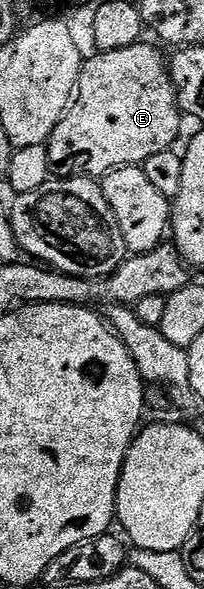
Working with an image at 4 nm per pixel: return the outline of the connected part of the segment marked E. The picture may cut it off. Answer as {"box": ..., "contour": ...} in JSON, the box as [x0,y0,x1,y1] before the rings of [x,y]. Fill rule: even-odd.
{"box":[46,43,181,179],"contour":[[[140,43],[133,47],[121,47],[121,51],[109,51],[108,53],[96,52],[94,54],[95,57],[88,56],[86,60],[84,60],[83,70],[79,72],[79,84],[75,90],[75,96],[71,104],[67,106],[67,112],[63,114],[63,117],[57,123],[53,135],[46,143],[52,170],[59,172],[60,169],[60,174],[70,175],[72,177],[99,179],[113,172],[114,169],[120,169],[123,165],[142,166],[143,161],[149,159],[149,155],[157,155],[157,151],[165,151],[176,144],[174,141],[179,137],[179,117],[181,118],[179,95],[175,84],[171,81],[169,61],[165,53],[164,57],[162,53],[164,50],[160,48],[158,44],[155,44],[156,46],[147,44],[148,43]]]}

